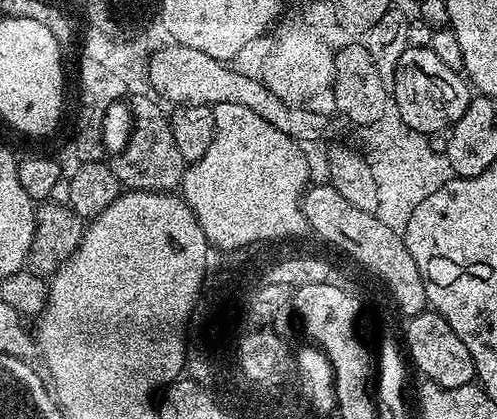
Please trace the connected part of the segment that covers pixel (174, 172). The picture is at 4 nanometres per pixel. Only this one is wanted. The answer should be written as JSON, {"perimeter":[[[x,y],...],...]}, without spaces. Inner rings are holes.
{"perimeter":[[[152,94],[149,95],[137,95],[130,101],[129,111],[133,114],[133,128],[129,131],[129,140],[114,159],[108,160],[108,164],[122,188],[169,193],[180,188],[187,162],[175,145],[170,116],[164,111],[166,108]]]}

